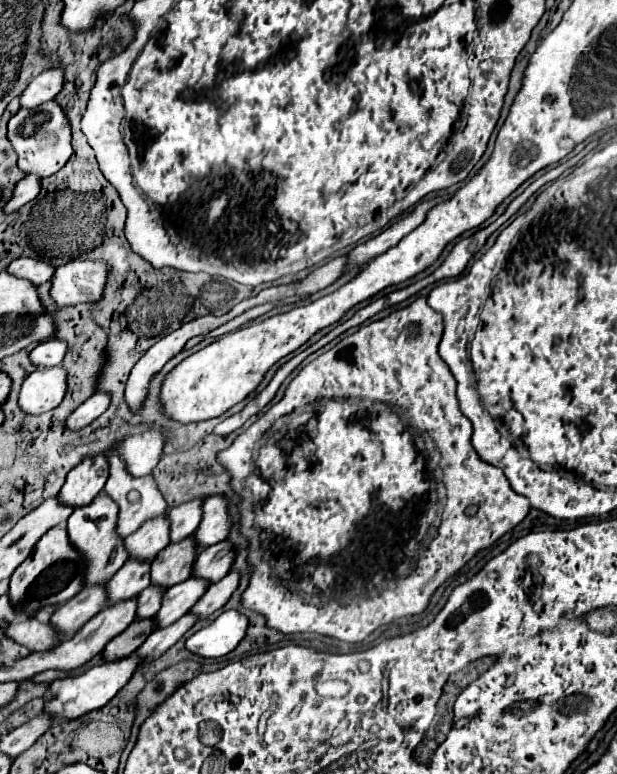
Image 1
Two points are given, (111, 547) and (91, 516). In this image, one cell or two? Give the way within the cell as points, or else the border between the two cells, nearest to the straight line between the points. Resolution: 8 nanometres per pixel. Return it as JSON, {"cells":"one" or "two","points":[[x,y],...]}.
{"cells":"one","points":[[109,525],[111,510]]}

